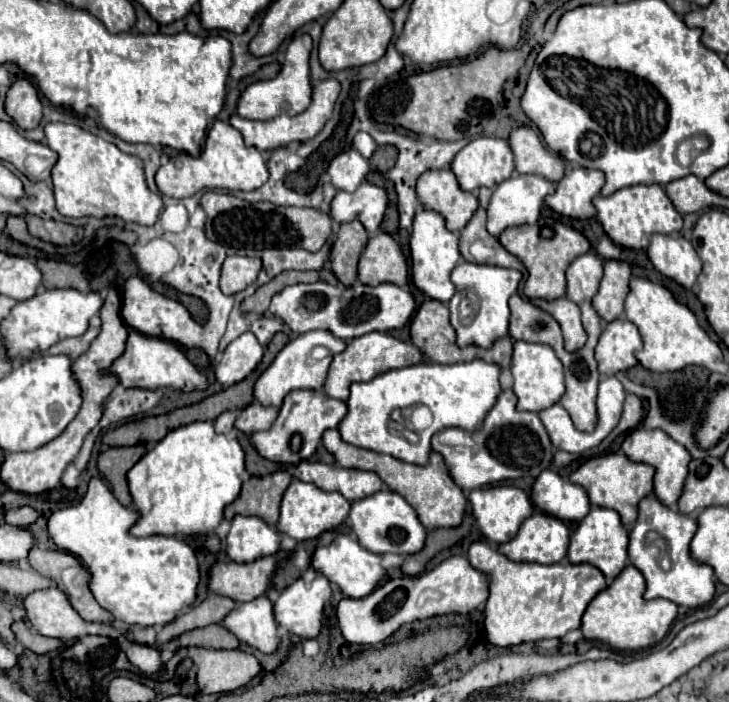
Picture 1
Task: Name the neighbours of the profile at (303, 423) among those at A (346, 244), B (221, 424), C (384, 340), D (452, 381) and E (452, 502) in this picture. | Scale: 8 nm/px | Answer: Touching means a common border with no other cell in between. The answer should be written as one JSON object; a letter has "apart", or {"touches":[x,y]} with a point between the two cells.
{"A":"apart","B":"apart","C":{"touches":[332,396]},"D":{"touches":[345,414]},"E":{"touches":[325,431]}}

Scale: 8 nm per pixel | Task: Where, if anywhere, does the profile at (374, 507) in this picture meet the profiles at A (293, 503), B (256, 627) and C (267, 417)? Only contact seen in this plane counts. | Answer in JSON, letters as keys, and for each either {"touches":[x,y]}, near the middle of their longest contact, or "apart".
{"A":{"touches":[349,511]},"B":"apart","C":"apart"}

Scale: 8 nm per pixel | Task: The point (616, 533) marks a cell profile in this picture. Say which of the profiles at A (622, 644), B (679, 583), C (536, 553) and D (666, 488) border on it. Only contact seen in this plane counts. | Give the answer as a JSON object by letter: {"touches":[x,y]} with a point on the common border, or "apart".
{"A":{"touches":[619,573]},"B":{"touches":[627,546]},"C":{"touches":[568,545]},"D":"apart"}

